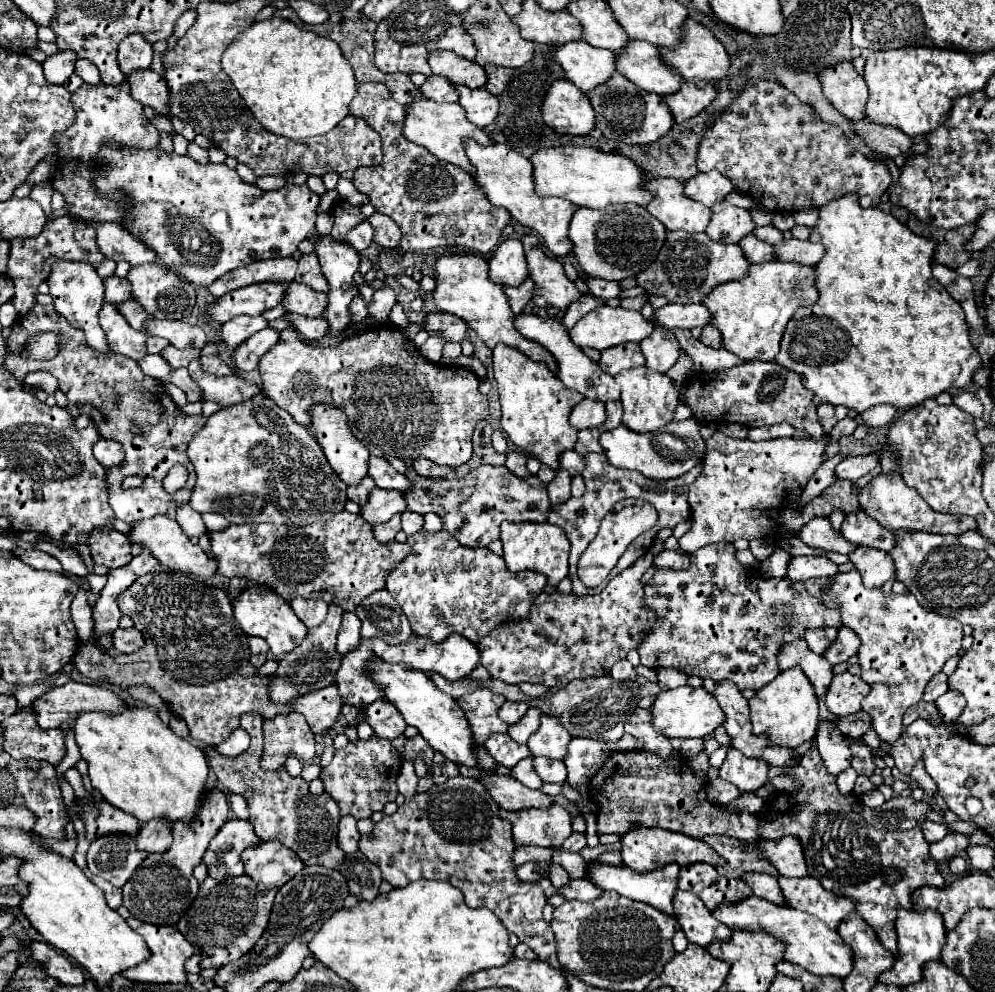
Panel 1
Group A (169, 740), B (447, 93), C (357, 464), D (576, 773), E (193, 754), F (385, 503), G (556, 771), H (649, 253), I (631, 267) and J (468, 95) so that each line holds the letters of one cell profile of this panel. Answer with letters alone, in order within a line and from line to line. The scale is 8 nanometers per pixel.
A E
B
C
D
F
G
H I
J

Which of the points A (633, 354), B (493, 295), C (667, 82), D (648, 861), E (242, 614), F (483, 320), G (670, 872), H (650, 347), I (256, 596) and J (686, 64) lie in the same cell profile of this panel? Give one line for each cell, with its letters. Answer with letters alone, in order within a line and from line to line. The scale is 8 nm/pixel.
A
B F
C
D
E I
G
H
J

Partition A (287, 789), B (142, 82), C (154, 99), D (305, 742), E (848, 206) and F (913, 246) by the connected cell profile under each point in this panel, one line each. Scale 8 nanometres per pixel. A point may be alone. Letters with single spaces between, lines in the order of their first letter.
A
B C
D
E F

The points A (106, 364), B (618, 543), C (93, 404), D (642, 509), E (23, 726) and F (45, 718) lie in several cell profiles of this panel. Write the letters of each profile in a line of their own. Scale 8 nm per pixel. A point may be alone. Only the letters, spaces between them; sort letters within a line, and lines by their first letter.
A C
B D
E
F

